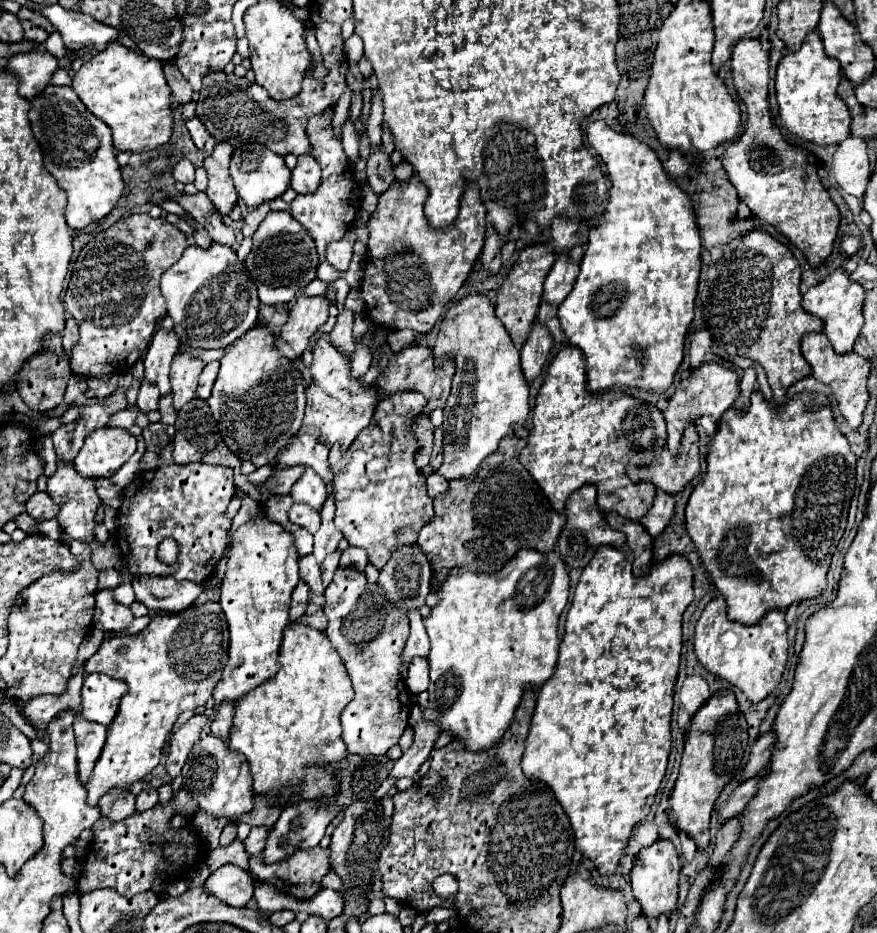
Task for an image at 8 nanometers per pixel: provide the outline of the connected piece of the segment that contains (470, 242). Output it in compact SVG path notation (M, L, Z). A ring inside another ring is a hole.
M413 174L379 196L377 210L367 222L369 262L361 282L361 296L367 304L367 316L385 328L411 328L427 334L447 304L457 296L483 248L487 210L477 184L467 184L461 196L459 216L447 228L431 228L427 224L423 212L427 196L427 186Z

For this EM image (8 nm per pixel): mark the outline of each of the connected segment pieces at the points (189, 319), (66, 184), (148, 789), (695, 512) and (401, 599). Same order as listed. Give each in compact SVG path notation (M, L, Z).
M211 244L207 250L187 246L181 260L161 278L161 292L169 316L175 320L175 332L191 348L227 348L257 324L259 298L245 264L229 246Z
M49 86L31 100L29 120L35 138L41 142L45 168L69 194L65 218L69 228L81 230L105 218L123 194L121 166L115 160L111 130L93 116L71 86Z
M145 784L145 788L139 792L137 796L137 804L135 804L135 812L145 812L149 808L153 808L157 804L157 790L151 784Z
M755 390L751 394L751 406L745 412L739 412L735 408L729 408L719 424L717 424L717 432L709 442L707 448L707 472L705 478L695 486L695 490L689 496L687 508L685 508L685 516L687 516L687 532L707 568L707 572L711 574L715 586L721 590L721 594L727 600L727 616L729 620L741 622L741 624L757 624L757 620L763 618L763 614L771 608L787 608L793 602L801 602L807 598L815 598L819 596L825 588L827 588L827 570L831 564L831 556L845 532L845 524L847 524L847 514L849 514L849 502L853 498L855 492L855 466L857 466L857 456L851 452L847 438L837 430L833 414L831 414L831 406L829 406L829 398L825 394L817 394L817 392L799 392L795 394L787 404L779 406L777 410L773 410L763 394L759 390Z
M403 544L393 550L389 562L379 574L385 596L401 610L421 608L429 594L431 564L417 544Z

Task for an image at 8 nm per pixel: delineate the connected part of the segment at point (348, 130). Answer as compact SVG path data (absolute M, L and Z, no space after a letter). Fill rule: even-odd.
M351 114L347 116L347 122L343 124L343 132L341 132L341 138L343 138L343 148L349 156L351 162L357 162L359 158L359 140L357 140L357 134L355 134L355 128L351 124Z

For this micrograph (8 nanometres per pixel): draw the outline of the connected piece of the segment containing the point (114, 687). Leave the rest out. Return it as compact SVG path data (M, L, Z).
M89 674L83 682L83 712L89 722L109 726L119 710L121 696L125 694L125 682L107 674Z

